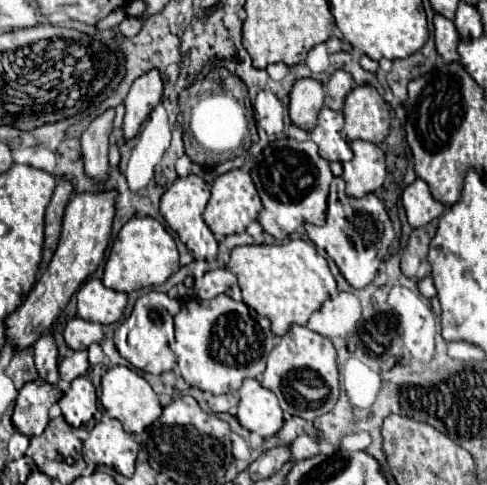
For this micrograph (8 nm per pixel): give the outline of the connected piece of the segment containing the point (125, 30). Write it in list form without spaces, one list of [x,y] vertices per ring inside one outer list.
[[[126,17],[120,25],[118,25],[118,33],[122,35],[122,37],[134,37],[138,31],[140,31],[140,27],[142,27],[142,21],[138,21],[136,17]]]

